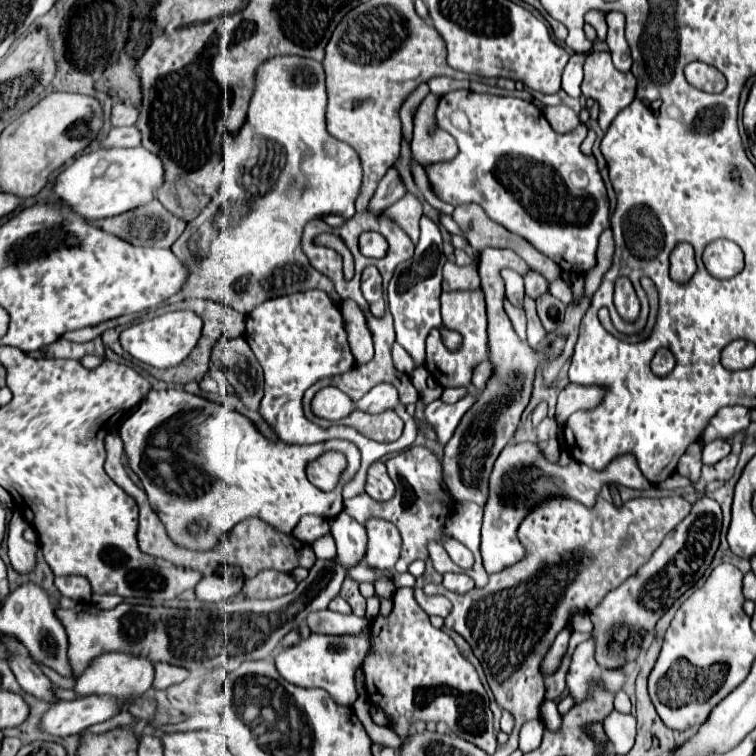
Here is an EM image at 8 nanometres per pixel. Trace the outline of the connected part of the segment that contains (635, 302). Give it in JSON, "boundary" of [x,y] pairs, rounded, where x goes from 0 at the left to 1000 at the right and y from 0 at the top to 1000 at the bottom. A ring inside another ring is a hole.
{"boundary":[[[819,366],[813,374],[813,406],[816,406],[816,411],[821,411],[821,409],[835,411],[837,406],[845,406],[845,396],[837,388],[837,377],[829,366]]]}

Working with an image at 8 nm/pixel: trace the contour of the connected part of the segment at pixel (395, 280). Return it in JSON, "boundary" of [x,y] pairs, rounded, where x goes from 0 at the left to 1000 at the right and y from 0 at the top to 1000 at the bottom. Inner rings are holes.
{"boundary":[[[560,287],[557,313],[549,327],[549,337],[541,345],[528,348],[515,372],[515,411],[522,422],[525,454],[541,464],[541,470],[549,475],[552,483],[562,480],[562,446],[573,434],[582,437],[591,460],[595,463],[606,460],[606,455],[602,455],[604,446],[586,431],[582,414],[583,356],[589,345],[591,343],[586,335],[586,316],[583,316],[581,298],[567,287]]]}

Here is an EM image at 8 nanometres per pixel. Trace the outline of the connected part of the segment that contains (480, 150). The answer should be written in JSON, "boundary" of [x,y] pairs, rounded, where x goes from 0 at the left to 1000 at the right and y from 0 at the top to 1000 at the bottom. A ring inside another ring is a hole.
{"boundary":[[[597,120],[586,126],[578,142],[578,165],[597,176],[607,192],[602,210],[565,221],[567,239],[581,263],[602,274],[612,269],[636,271],[652,292],[694,313],[739,351],[745,343],[761,351],[766,361],[776,361],[790,351],[792,313],[806,300],[806,263],[787,208],[769,200],[769,189],[776,181],[774,165],[753,176],[737,176],[705,136],[684,128],[657,128],[626,120]]]}

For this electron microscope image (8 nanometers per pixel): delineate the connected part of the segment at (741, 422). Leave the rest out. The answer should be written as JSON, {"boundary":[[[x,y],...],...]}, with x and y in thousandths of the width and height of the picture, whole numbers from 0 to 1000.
{"boundary":[[[959,538],[943,549],[943,554],[935,560],[933,570],[922,578],[925,589],[935,589],[946,581],[964,581],[978,570],[985,570],[993,560],[991,541],[985,538]]]}

